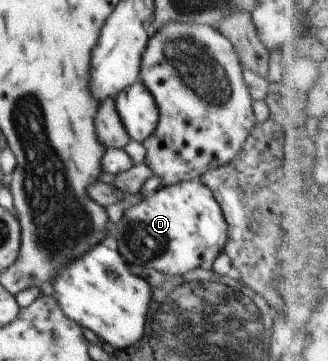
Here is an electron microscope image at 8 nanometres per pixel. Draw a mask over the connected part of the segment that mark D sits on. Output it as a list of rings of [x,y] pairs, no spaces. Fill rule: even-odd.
[[[200,180],[158,188],[143,201],[127,207],[115,224],[118,252],[128,264],[144,271],[182,276],[201,266],[212,266],[227,243],[227,222],[211,189]]]

